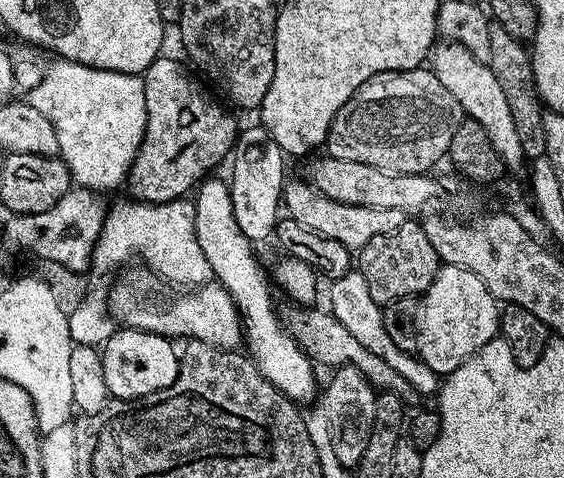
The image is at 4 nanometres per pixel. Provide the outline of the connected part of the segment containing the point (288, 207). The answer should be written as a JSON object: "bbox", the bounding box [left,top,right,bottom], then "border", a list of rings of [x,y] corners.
{"bbox":[283,178,407,250],"border":[[[301,178],[301,180],[286,179],[283,208],[288,219],[299,222],[299,226],[307,226],[307,230],[315,230],[315,234],[323,234],[323,238],[335,238],[335,242],[343,242],[343,246],[347,246],[351,250],[359,250],[363,246],[367,246],[367,242],[371,242],[371,238],[391,234],[395,230],[399,230],[399,226],[407,223],[403,210],[383,210],[371,206],[344,204],[338,200],[327,198],[327,194],[315,190],[305,178]]]}

